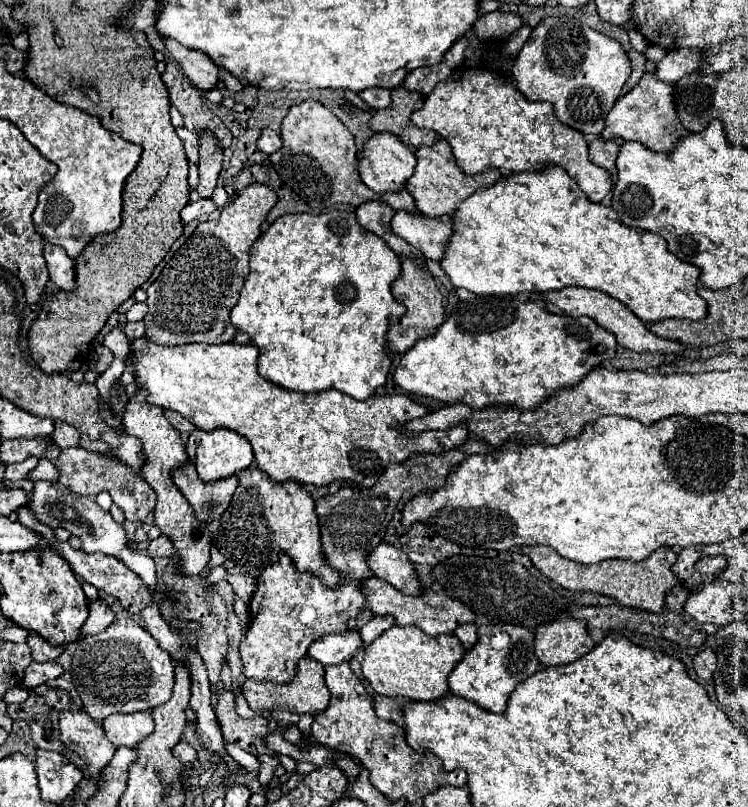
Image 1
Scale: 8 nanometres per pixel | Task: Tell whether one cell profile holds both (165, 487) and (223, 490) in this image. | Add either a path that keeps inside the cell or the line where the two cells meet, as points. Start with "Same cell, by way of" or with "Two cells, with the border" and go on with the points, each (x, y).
Two cells, with the border (189, 462), (175, 470), (172, 479), (181, 491), (181, 494), (185, 496), (193, 507), (194, 515), (199, 520), (207, 523)

